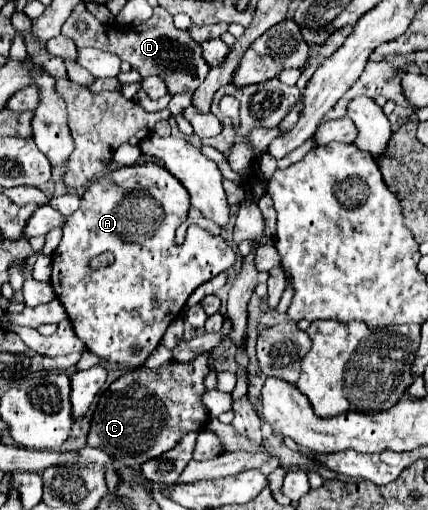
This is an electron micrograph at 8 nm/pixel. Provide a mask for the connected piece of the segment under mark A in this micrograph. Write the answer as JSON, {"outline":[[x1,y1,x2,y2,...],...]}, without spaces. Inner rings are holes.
{"outline":[[154,162,118,168,88,186,80,208,64,224,64,236,52,254,50,280,56,298,66,308,76,336,84,342,88,352,108,362,142,366,160,344,170,322,180,316,188,296,200,284,234,266,236,256,230,244,222,236,212,236,198,226,188,228,186,242,182,246,174,244,174,232,188,218,188,210,190,196,186,194,186,188,170,176,166,168],[100,250,110,250,114,254,114,262,106,268,90,270,90,258,100,254]]}

